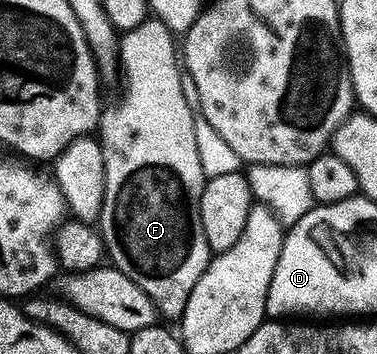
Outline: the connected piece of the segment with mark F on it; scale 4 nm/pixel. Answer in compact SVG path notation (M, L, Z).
M156 17L145 19L139 29L120 36L119 71L125 74L125 92L117 107L106 106L102 110L99 124L105 170L99 230L112 266L127 273L127 277L151 297L162 320L177 321L187 309L191 289L195 289L207 269L211 252L199 217L199 197L203 197L206 177L203 165L199 165L199 149L195 149L194 111L185 96L187 83L179 62L179 43L173 39L176 39L174 32Z

